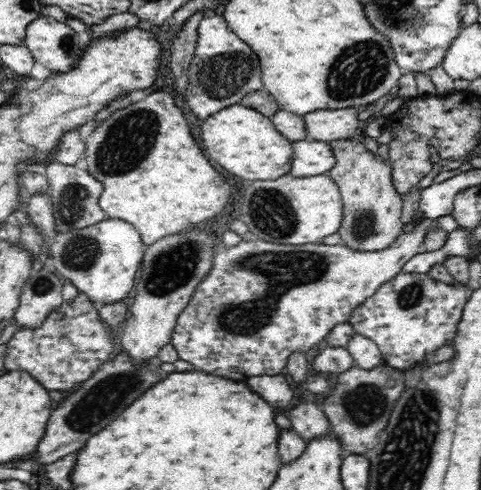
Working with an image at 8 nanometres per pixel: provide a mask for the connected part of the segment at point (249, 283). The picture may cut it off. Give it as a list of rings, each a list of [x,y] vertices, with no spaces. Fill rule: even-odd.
[[[420,219],[417,220],[411,230],[407,230],[401,233],[396,241],[382,251],[375,252],[361,252],[349,247],[340,245],[325,245],[320,242],[315,244],[275,244],[273,242],[267,242],[255,238],[255,240],[241,240],[238,244],[233,246],[227,246],[224,243],[217,245],[217,252],[215,252],[215,258],[213,258],[213,266],[211,270],[207,272],[205,278],[195,286],[193,290],[193,296],[191,300],[187,302],[187,306],[183,308],[183,312],[179,314],[177,323],[173,334],[171,336],[170,344],[175,348],[178,354],[178,358],[185,360],[197,366],[199,370],[205,370],[207,374],[215,374],[215,376],[225,376],[225,378],[231,378],[231,380],[237,380],[237,382],[243,382],[251,376],[275,376],[280,375],[281,370],[287,366],[289,357],[293,353],[303,353],[305,356],[313,347],[317,346],[323,340],[327,340],[328,334],[331,330],[335,329],[335,326],[339,324],[350,324],[350,318],[354,308],[357,308],[367,297],[370,297],[377,289],[385,284],[388,280],[391,280],[394,276],[397,276],[402,272],[404,264],[413,258],[419,252],[423,252],[423,244],[426,239],[426,234],[429,229],[437,227],[437,221],[432,219]]]

